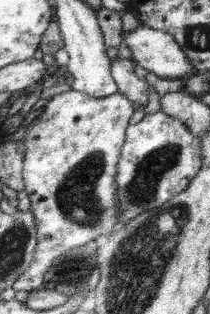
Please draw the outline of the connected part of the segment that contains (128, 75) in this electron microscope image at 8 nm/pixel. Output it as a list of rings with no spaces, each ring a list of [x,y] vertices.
[[[111,52],[109,58],[111,75],[119,88],[118,95],[128,97],[132,104],[136,104],[136,110],[145,108],[148,104],[148,84],[136,76],[136,63],[132,59],[120,59],[115,52]]]

